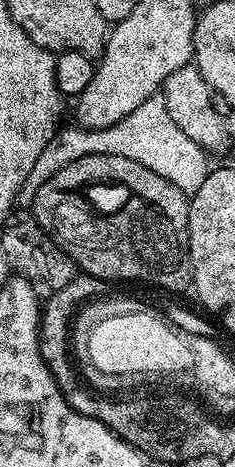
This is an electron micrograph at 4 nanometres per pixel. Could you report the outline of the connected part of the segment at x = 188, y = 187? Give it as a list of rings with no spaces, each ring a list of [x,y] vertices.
[[[155,95],[144,99],[132,115],[120,119],[107,129],[84,129],[73,127],[74,129],[59,128],[54,134],[54,138],[40,151],[40,159],[36,159],[33,180],[41,183],[47,181],[49,177],[54,177],[68,163],[76,163],[76,159],[84,159],[93,153],[111,153],[112,155],[124,155],[124,159],[132,159],[152,171],[156,171],[168,183],[172,183],[181,193],[193,195],[204,183],[206,176],[210,174],[211,162],[208,163],[206,150],[201,149],[176,123],[172,123],[172,115],[168,115],[168,107],[160,95]]]

